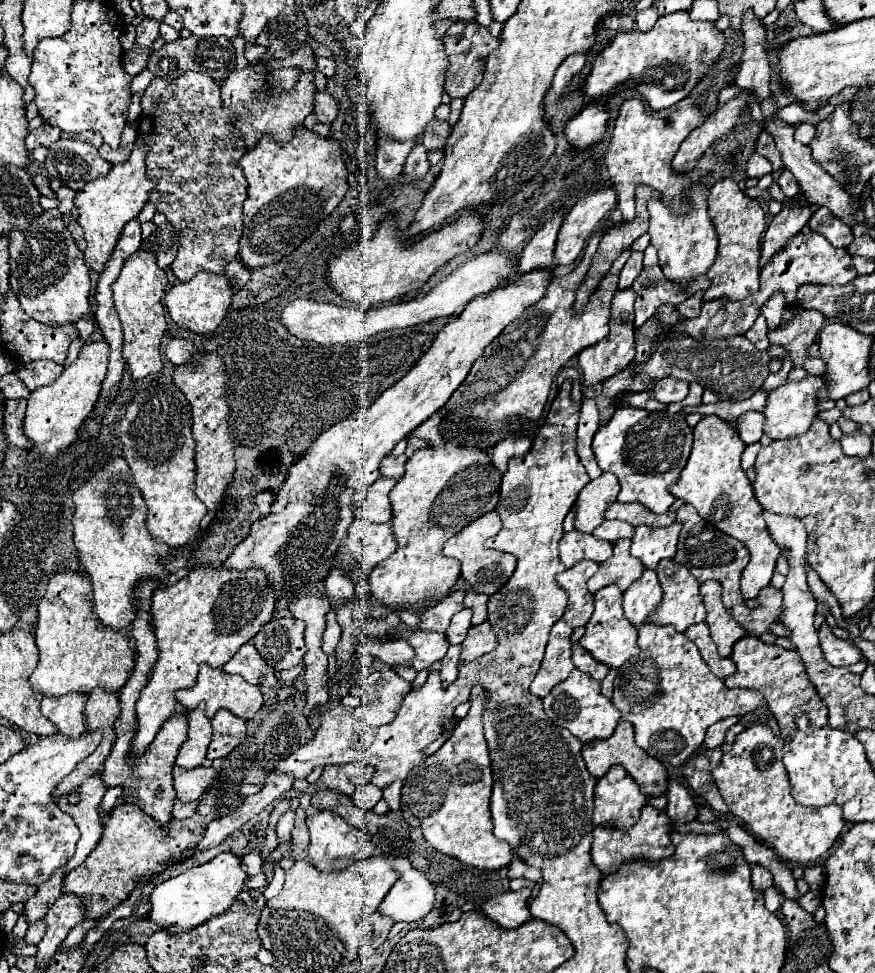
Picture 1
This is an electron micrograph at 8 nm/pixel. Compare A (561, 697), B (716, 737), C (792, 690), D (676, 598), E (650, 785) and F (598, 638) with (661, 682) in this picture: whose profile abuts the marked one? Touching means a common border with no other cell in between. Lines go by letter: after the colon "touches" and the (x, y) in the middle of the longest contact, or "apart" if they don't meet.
A: touches (616, 708)
B: touches (715, 722)
C: touches (745, 688)
D: touches (666, 624)
E: touches (638, 744)
F: touches (633, 655)

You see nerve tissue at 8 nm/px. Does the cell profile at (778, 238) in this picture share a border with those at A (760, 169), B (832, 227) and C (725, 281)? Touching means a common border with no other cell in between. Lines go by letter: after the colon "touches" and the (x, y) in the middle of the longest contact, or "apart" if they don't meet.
A: apart
B: touches (811, 215)
C: touches (760, 247)

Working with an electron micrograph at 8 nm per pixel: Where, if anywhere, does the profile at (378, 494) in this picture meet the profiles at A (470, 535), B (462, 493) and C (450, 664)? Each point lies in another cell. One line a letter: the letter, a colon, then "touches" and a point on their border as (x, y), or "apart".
A: apart
B: touches (390, 500)
C: apart

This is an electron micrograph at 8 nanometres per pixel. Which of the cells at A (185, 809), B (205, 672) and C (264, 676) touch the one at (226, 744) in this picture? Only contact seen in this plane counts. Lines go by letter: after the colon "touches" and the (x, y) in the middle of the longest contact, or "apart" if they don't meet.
A: apart
B: touches (230, 712)
C: apart

